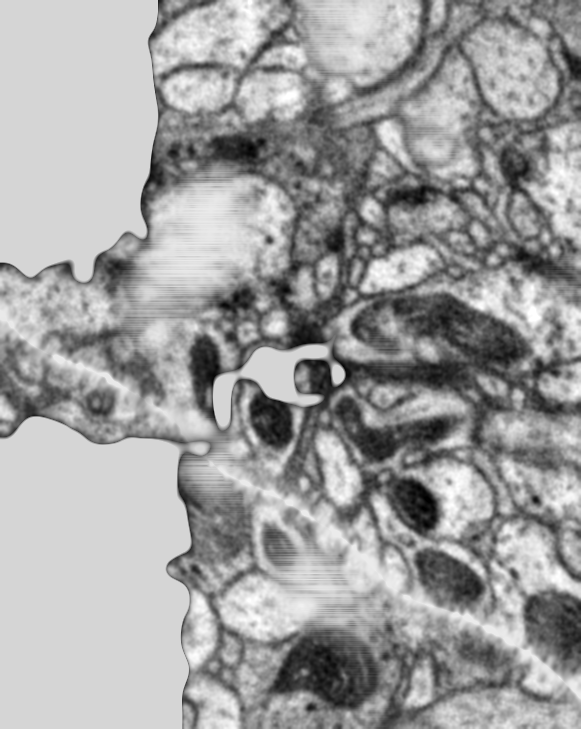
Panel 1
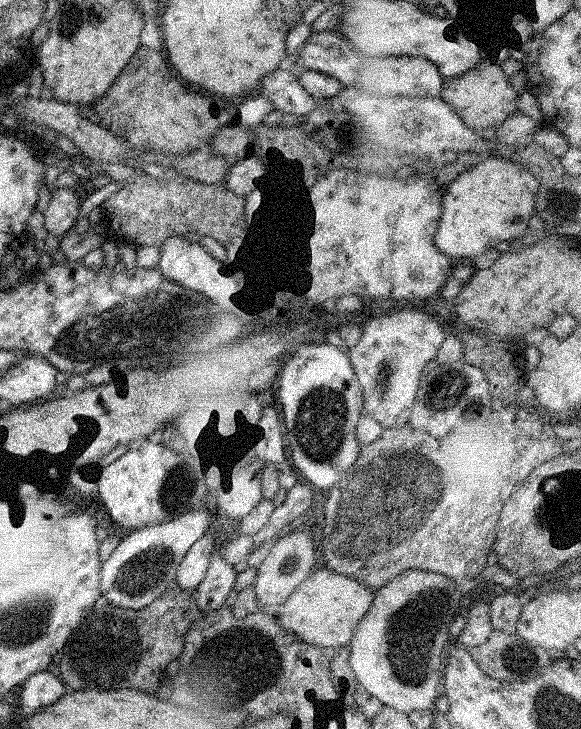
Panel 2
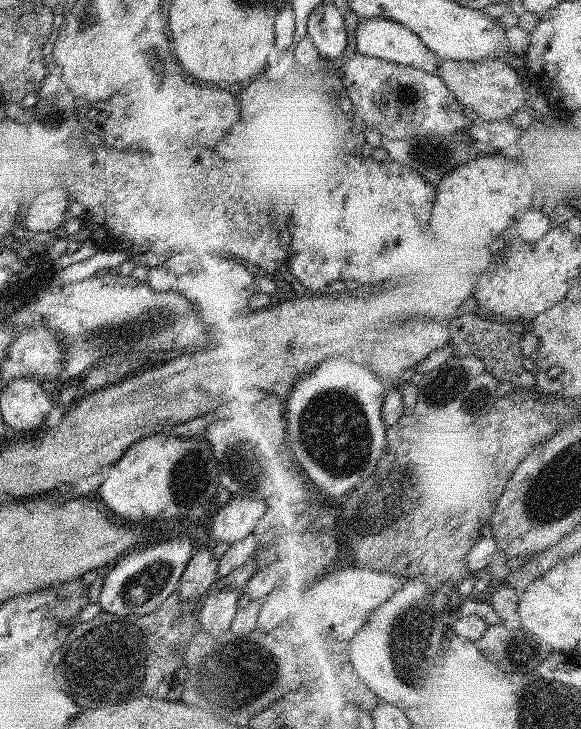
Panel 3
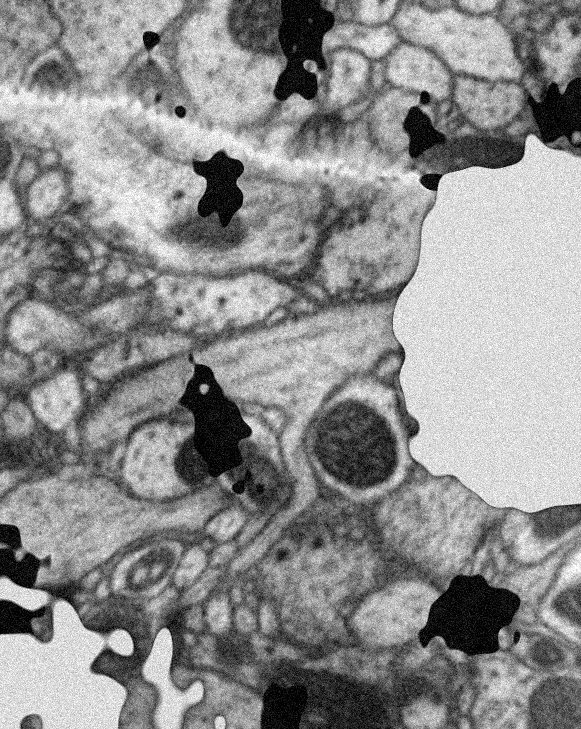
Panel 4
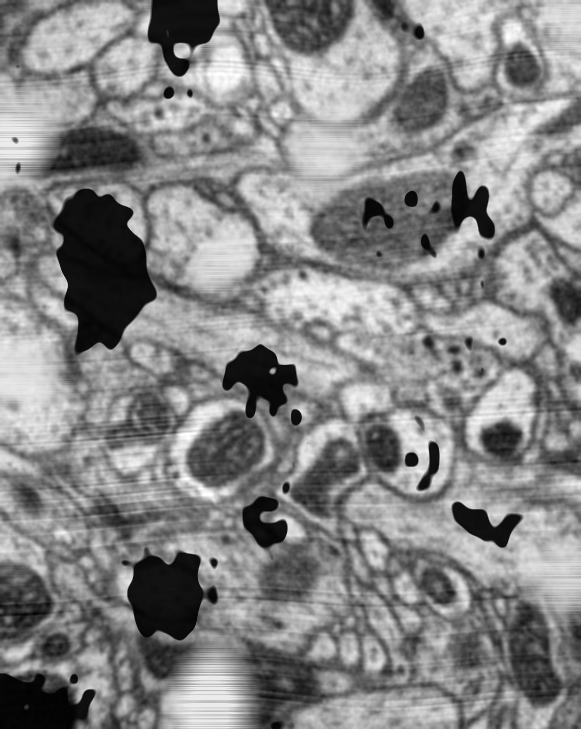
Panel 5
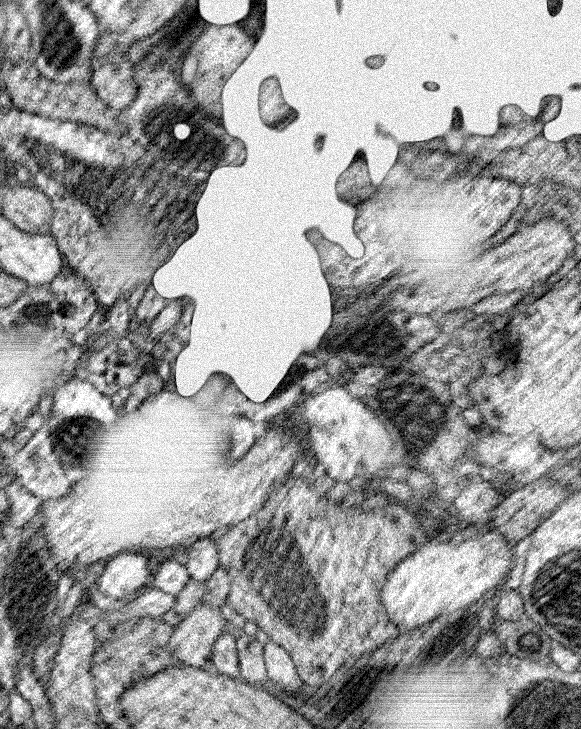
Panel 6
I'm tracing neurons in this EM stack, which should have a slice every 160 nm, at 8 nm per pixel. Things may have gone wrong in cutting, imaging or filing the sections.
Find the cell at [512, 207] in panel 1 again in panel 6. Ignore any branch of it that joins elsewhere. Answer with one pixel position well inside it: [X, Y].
[28, 209]

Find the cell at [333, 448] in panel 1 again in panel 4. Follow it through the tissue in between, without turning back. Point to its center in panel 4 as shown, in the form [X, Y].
[223, 529]

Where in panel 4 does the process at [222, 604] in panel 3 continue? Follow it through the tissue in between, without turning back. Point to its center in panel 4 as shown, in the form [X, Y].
[219, 609]

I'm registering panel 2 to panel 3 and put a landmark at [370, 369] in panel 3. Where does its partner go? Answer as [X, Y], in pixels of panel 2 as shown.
[365, 371]

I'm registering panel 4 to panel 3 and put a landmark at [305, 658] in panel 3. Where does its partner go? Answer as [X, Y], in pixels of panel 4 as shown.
[311, 654]

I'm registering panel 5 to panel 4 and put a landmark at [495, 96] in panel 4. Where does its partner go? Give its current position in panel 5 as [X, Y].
[58, 90]

